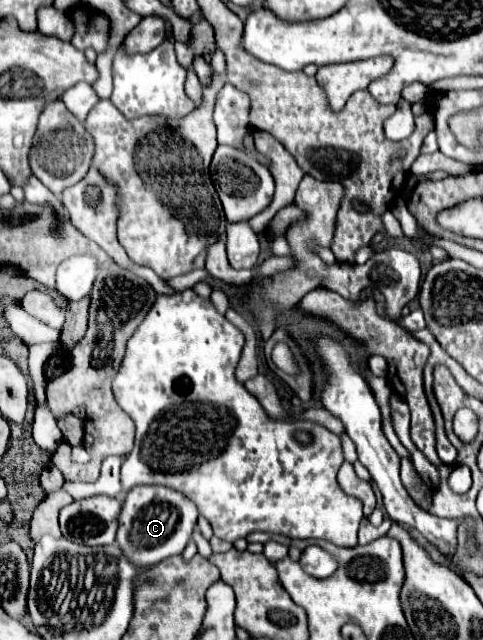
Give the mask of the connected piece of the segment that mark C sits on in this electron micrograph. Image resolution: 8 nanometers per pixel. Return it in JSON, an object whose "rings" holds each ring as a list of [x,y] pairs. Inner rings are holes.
{"rings":[[[141,485],[125,495],[121,515],[119,515],[119,529],[117,529],[117,547],[121,553],[135,563],[135,567],[153,567],[159,561],[179,555],[197,523],[197,507],[189,501],[183,493],[173,491],[169,487],[155,487],[155,485]]]}

